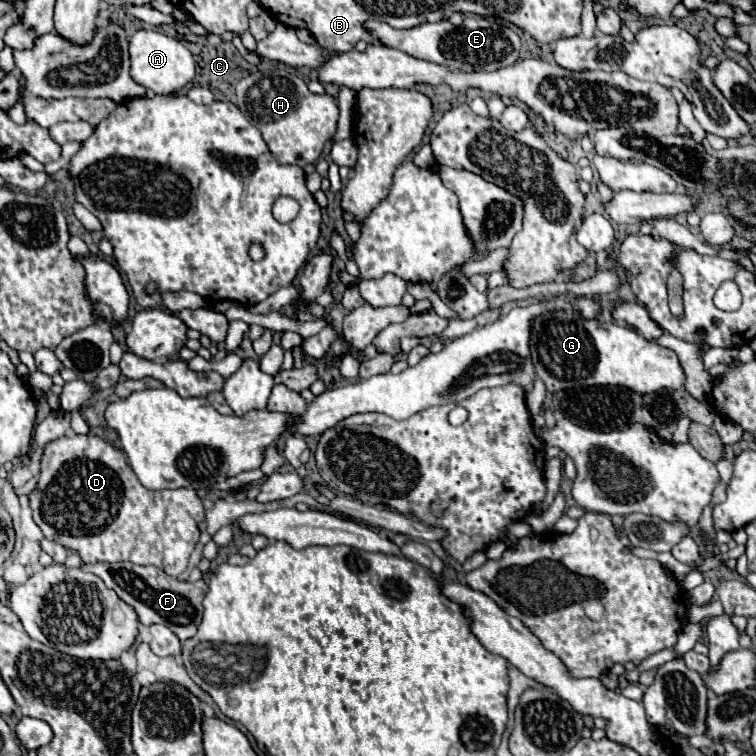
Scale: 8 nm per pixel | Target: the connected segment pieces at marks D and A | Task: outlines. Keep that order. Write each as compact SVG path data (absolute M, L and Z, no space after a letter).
M92 434L62 436L44 448L42 472L30 494L30 508L42 534L64 548L76 550L86 564L134 562L140 566L158 566L168 576L180 576L186 570L188 558L200 538L198 522L204 520L202 500L192 488L146 490L126 464L124 454Z
M138 30L130 40L130 76L142 84L148 90L154 90L160 96L168 96L174 92L180 92L186 84L192 82L196 74L194 58L190 50L178 42L176 38L170 38L156 30Z

